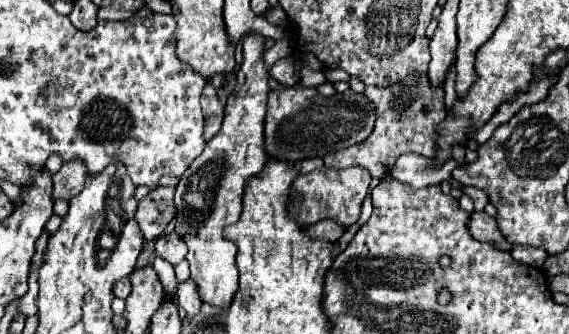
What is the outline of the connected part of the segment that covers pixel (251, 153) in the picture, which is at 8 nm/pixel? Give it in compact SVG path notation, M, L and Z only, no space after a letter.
M249 34L243 40L243 64L241 64L241 70L237 72L235 90L231 92L227 106L225 106L225 118L223 118L221 130L205 144L205 150L185 170L175 190L175 210L177 210L175 232L181 234L181 238L185 238L185 244L189 246L187 262L191 266L191 278L197 284L201 302L213 308L221 308L221 310L229 308L237 292L237 278L239 278L237 266L235 266L237 246L231 240L223 238L223 230L225 226L235 224L241 218L245 184L249 178L257 176L265 168L265 162L267 162L267 154L263 150L263 120L265 120L265 110L267 110L267 96L269 96L269 86L267 86L267 70L263 64L263 36Z

